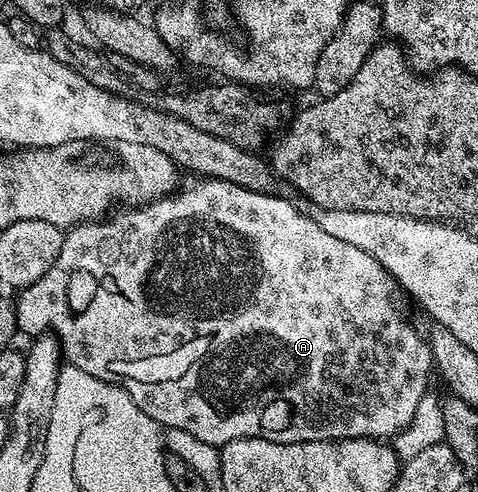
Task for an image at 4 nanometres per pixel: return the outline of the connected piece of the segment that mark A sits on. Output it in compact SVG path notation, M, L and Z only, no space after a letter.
M194 179L194 182L192 182L192 183L191 183L191 185L190 185L190 186L188 186L188 187L187 187L187 189L185 189L185 187L182 187L182 188L179 188L179 189L178 189L178 190L177 190L177 191L175 191L175 192L173 192L173 193L171 193L171 194L170 194L170 196L169 196L169 197L161 197L161 199L159 199L159 200L158 200L158 201L149 201L149 202L148 202L148 204L147 204L147 205L140 205L140 206L137 206L137 207L129 207L129 208L130 208L130 209L126 209L126 210L124 210L124 211L123 211L123 213L118 213L118 214L116 214L116 213L117 213L117 212L115 212L115 213L114 213L114 214L113 214L113 215L110 215L110 216L107 216L107 217L106 217L106 218L105 218L105 219L103 219L103 220L100 220L100 221L87 221L87 222L86 222L86 224L85 224L85 225L75 225L75 226L74 226L74 228L73 228L73 229L71 229L71 230L69 230L69 232L67 232L67 233L66 233L66 234L65 234L65 236L63 236L63 238L62 238L62 246L61 246L61 247L60 247L60 255L56 255L56 263L52 263L52 267L48 267L48 271L47 271L47 272L46 272L46 273L45 273L45 274L44 274L44 275L43 275L43 277L42 277L42 278L40 278L40 279L39 279L39 280L38 280L38 281L37 281L37 282L36 282L36 283L32 283L32 284L31 284L31 285L30 285L30 286L28 286L28 288L26 288L26 289L23 289L23 290L21 290L21 292L19 292L19 293L18 293L18 294L17 294L17 297L18 297L18 305L17 305L17 304L16 304L16 325L17 325L17 328L18 328L18 329L19 329L19 330L21 330L21 332L22 332L22 329L23 329L23 331L24 331L24 332L26 332L26 333L30 333L30 334L29 334L29 335L41 335L41 334L43 334L43 333L45 333L45 332L47 332L47 331L49 331L49 332L51 332L51 333L53 333L53 334L54 334L54 336L55 336L55 337L57 337L57 338L58 338L58 341L59 341L59 342L60 342L60 344L62 344L62 355L63 355L63 358L65 358L65 360L66 360L66 361L67 361L67 362L69 362L69 364L72 364L72 365L75 365L75 366L76 366L76 367L80 367L80 371L88 371L88 375L96 375L96 379L104 379L104 383L108 383L108 384L109 384L109 385L115 385L115 386L116 386L116 387L120 387L120 388L121 388L121 389L122 389L122 390L123 390L123 391L124 391L124 392L125 392L125 393L127 393L127 395L129 395L129 396L130 396L130 398L131 398L131 399L132 399L132 403L136 403L136 407L140 407L140 411L144 411L144 415L148 415L148 416L149 416L149 417L150 417L150 418L151 418L151 419L153 419L153 420L154 420L154 422L155 422L155 423L157 423L157 425L161 425L161 426L163 426L163 427L165 427L165 428L166 428L166 429L167 429L167 430L169 430L169 429L179 429L179 430L180 430L180 431L184 431L184 432L186 432L186 433L187 433L187 434L188 434L188 435L192 435L192 436L195 436L195 437L196 437L196 439L198 439L198 440L202 440L202 441L203 441L203 443L204 443L204 444L208 444L208 445L212 445L212 446L215 446L215 447L221 447L221 446L223 446L223 445L227 445L227 444L228 444L228 443L229 443L229 441L235 441L235 440L236 440L236 439L244 439L244 438L245 438L245 437L259 437L259 438L260 438L260 439L268 439L268 440L269 440L269 441L275 441L275 442L276 442L276 443L304 443L304 442L305 442L305 441L352 441L352 440L354 440L354 438L355 438L355 437L365 437L365 438L367 438L367 439L393 439L393 438L395 438L395 437L396 437L396 436L397 436L397 434L398 434L398 433L402 433L402 432L404 432L404 430L405 430L405 429L406 429L406 428L408 428L408 427L409 427L409 425L410 425L410 424L411 424L411 423L412 423L412 421L413 421L413 416L414 416L414 415L416 415L416 411L417 411L417 408L418 408L418 407L420 407L420 401L421 401L421 400L422 400L422 399L424 399L424 397L425 397L425 395L426 395L426 393L427 393L427 392L428 392L428 390L429 390L429 389L430 389L430 388L431 388L431 385L430 385L430 373L431 373L431 377L432 377L432 370L433 370L433 369L434 369L434 368L435 368L435 364L434 364L434 356L432 356L432 354L431 354L431 353L430 353L430 342L429 342L429 340L427 340L427 338L426 338L426 337L425 337L425 336L423 336L423 334L422 334L422 337L421 337L421 335L420 335L420 334L418 334L418 333L417 333L417 331L416 331L416 330L414 330L414 325L413 325L413 323L412 323L412 322L410 322L410 321L409 321L409 319L408 319L408 318L406 318L406 313L405 313L405 311L404 311L404 310L402 310L402 305L401 305L401 303L400 303L400 302L398 302L398 295L399 295L399 297L400 297L400 288L399 288L399 286L398 286L398 282L397 282L397 281L395 281L395 280L394 280L394 276L393 276L393 275L391 275L391 274L390 274L390 273L389 273L389 271L388 271L388 270L386 270L386 269L385 269L385 268L384 268L384 267L380 267L380 263L376 263L376 259L375 259L375 258L374 258L374 257L373 257L373 256L372 256L372 255L368 255L368 251L360 251L360 247L352 247L352 243L344 243L344 239L336 239L336 238L335 238L335 237L334 237L334 236L332 236L332 235L328 235L328 231L323 231L323 229L321 229L321 227L320 227L320 226L319 226L319 225L317 225L317 223L315 223L315 221L314 221L314 220L312 220L312 219L311 219L311 218L310 218L310 217L309 217L309 216L308 216L308 215L302 215L302 214L301 214L301 213L300 213L300 211L298 211L298 210L297 210L297 207L296 207L296 205L295 205L295 202L294 202L294 201L293 201L293 200L286 200L286 199L284 199L284 198L280 198L280 197L274 197L274 196L273 196L273 195L272 195L272 194L258 194L258 193L257 193L257 192L256 192L256 191L250 191L250 190L246 190L246 189L245 189L245 188L244 188L244 187L240 187L240 186L239 186L239 185L237 185L237 184L236 184L236 183L228 183L228 182L227 182L227 181L216 181L216 180L213 180L213 179Z

